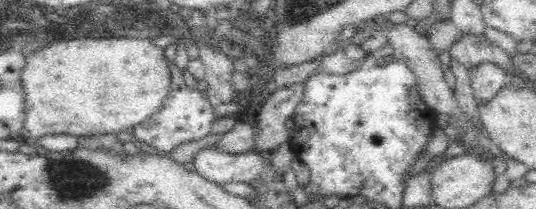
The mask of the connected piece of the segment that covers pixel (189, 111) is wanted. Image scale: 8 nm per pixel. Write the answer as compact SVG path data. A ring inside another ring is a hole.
M171 43L164 49L165 57L171 59L172 78L169 98L167 98L165 106L161 106L161 110L157 114L153 114L145 122L137 124L135 132L129 134L137 138L137 140L156 148L163 155L174 150L179 144L201 140L201 138L209 135L208 130L216 117L214 108L210 105L208 94L187 86L180 69L174 64L173 60L176 56L175 52L177 52L177 44Z

